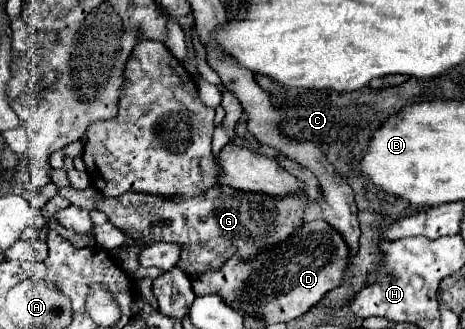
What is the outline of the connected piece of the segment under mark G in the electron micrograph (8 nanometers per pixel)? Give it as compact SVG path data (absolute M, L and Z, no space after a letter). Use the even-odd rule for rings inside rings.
M214 186L196 198L162 198L152 194L128 192L120 198L94 198L96 210L108 216L116 228L134 240L144 238L146 246L152 242L180 244L182 256L178 266L188 274L202 274L220 268L232 254L248 260L268 246L286 240L296 226L302 224L306 196L294 194L286 198L270 198L264 194L238 192L230 186Z

